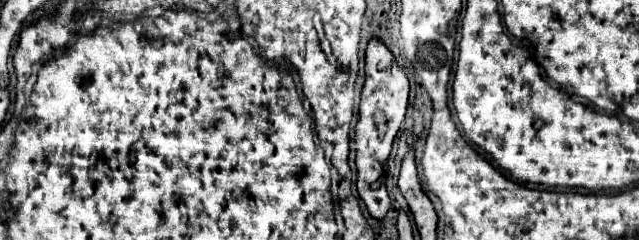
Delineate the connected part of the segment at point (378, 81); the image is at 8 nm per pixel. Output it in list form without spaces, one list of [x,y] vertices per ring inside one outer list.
[[[372,39],[366,47],[366,83],[360,101],[360,119],[356,123],[356,169],[358,169],[358,195],[366,203],[374,219],[384,219],[390,209],[390,197],[386,193],[386,159],[392,149],[392,141],[404,121],[408,107],[408,79],[396,65],[392,53],[378,41]]]

